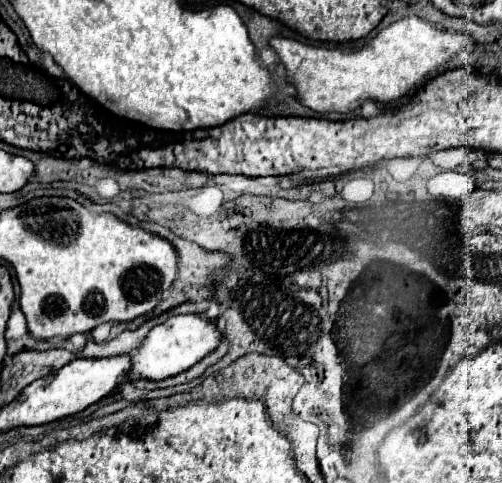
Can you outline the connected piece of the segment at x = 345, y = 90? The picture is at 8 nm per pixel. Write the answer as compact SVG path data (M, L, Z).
M408 16L386 26L360 48L316 48L282 36L274 36L270 40L272 50L278 54L292 86L298 92L298 102L320 114L346 114L360 108L366 100L374 100L378 104L396 102L410 90L424 86L430 78L442 72L444 64L452 56L460 50L472 48L474 44L474 40L468 40L460 32L440 32L416 16Z

